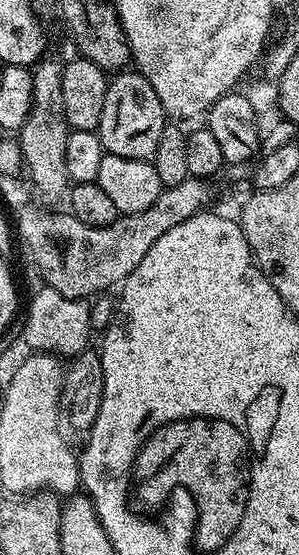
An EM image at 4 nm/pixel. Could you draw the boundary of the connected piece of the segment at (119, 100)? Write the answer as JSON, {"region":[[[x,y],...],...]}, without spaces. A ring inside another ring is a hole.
{"region":[[[135,68],[116,73],[107,83],[105,108],[101,112],[98,128],[104,151],[113,156],[125,156],[129,160],[151,160],[157,152],[157,140],[165,125],[165,113],[161,101],[149,80]]]}

